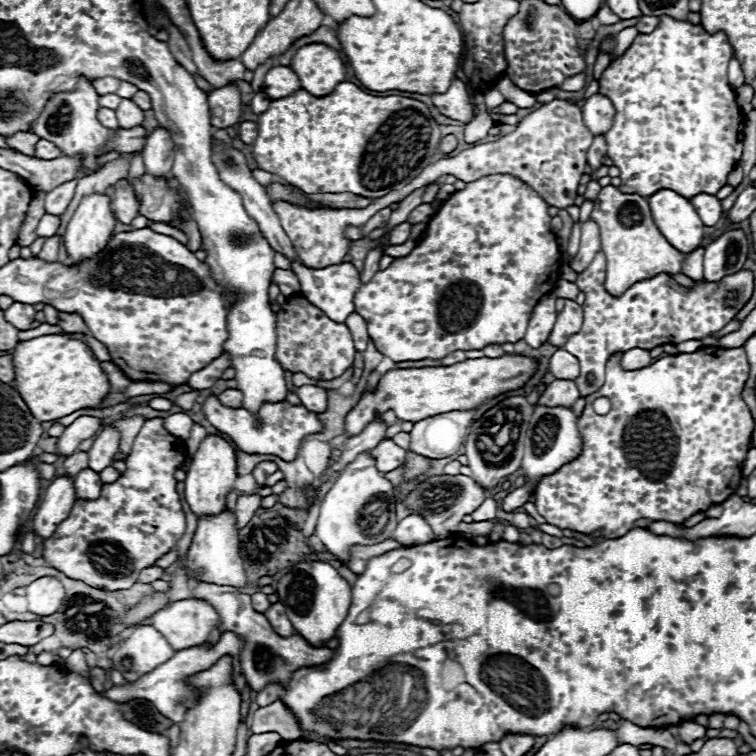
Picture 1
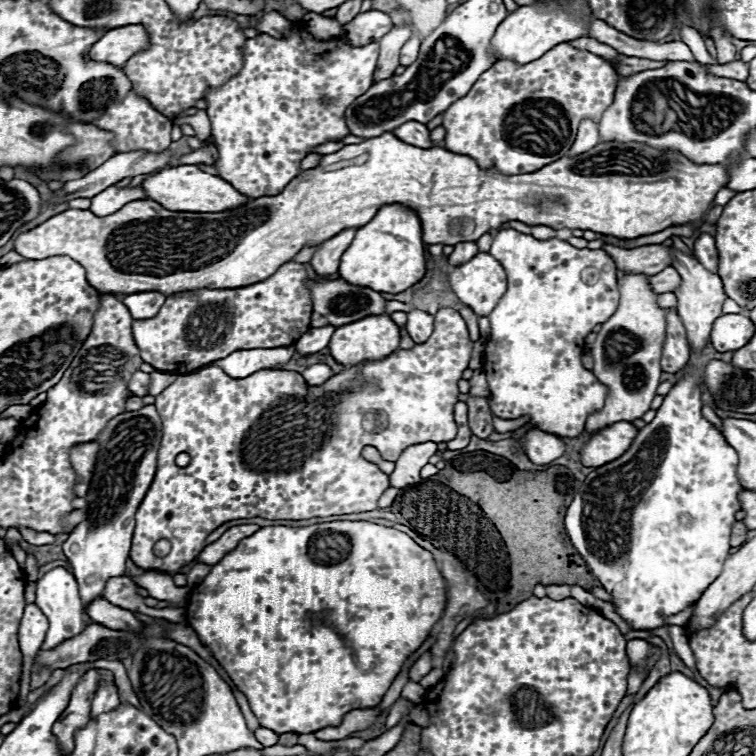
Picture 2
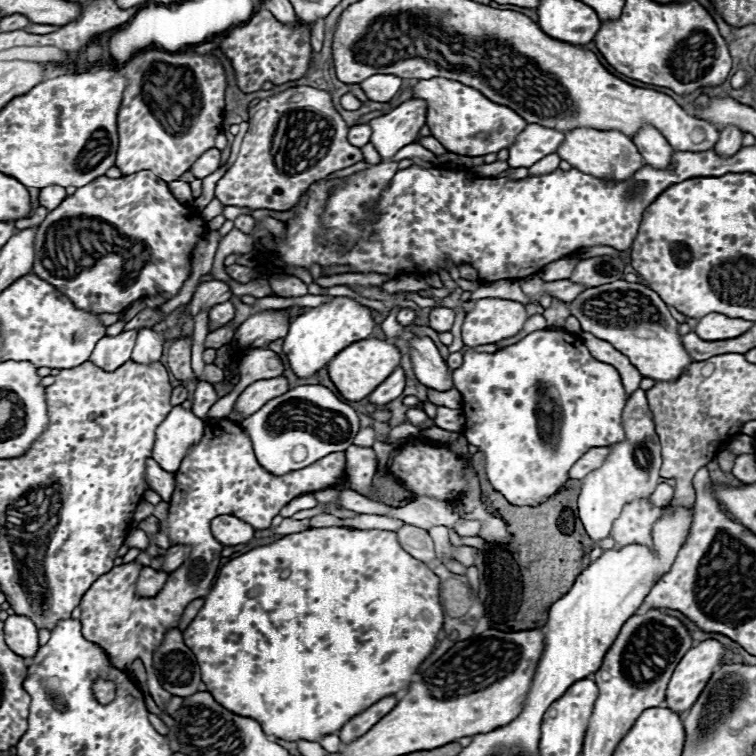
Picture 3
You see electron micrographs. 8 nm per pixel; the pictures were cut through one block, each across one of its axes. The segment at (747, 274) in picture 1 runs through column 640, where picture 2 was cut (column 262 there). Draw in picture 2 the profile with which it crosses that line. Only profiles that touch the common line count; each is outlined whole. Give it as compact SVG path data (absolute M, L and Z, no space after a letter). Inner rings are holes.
M286 262L270 278L244 288L200 288L166 298L154 318L134 320L132 332L140 356L156 370L186 374L236 350L276 348L294 344L310 330L312 302L306 290L304 264Z

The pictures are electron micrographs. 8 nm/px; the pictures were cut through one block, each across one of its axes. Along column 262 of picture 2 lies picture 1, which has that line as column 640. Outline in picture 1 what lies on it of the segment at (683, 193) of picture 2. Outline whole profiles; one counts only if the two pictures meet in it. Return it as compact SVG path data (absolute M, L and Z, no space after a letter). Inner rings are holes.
M604 186L598 194L598 202L592 210L592 220L600 226L602 250L606 254L606 290L610 294L622 294L628 286L652 278L658 272L676 274L680 272L684 254L680 254L654 224L650 204L638 194L624 194L616 186Z

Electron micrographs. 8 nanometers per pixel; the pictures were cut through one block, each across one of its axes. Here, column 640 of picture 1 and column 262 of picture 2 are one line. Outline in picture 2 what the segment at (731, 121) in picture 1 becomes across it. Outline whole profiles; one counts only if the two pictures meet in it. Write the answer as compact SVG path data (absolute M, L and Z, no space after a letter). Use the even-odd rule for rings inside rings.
M294 22L294 26L290 28L290 32L286 36L280 36L280 38L274 38L274 36L268 36L268 34L258 34L256 38L248 38L242 46L242 70L232 76L228 82L224 82L222 86L218 88L208 88L206 94L204 94L204 100L206 100L206 110L208 110L208 116L210 116L210 122L212 122L212 136L214 136L214 142L216 142L216 148L218 148L218 160L216 160L216 170L222 178L226 178L234 188L242 190L242 194L250 194L250 198L260 198L262 194L278 194L278 190L282 190L282 186L286 186L286 182L290 182L290 178L298 176L302 170L300 170L300 162L302 158L306 158L306 154L320 146L320 144L326 144L326 142L334 142L334 140L342 140L350 134L348 126L346 126L346 118L344 118L344 112L346 112L346 106L350 102L354 102L356 98L360 98L372 84L374 84L374 68L376 68L376 60L378 60L378 42L370 42L366 46L352 46L348 40L344 38L330 38L330 40L316 40L304 22ZM322 98L332 98L334 102L330 106L324 106L320 100Z

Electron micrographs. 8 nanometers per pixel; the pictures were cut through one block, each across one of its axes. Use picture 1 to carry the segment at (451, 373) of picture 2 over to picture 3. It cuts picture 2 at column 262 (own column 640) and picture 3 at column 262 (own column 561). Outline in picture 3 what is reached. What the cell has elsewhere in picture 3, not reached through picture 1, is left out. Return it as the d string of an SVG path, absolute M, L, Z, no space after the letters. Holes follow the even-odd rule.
M212 418L206 422L204 438L192 446L182 460L180 470L176 472L176 490L170 500L170 510L166 520L158 523L158 528L165 526L167 536L174 545L186 544L194 546L190 558L170 574L164 588L144 602L129 599L129 590L136 590L136 578L140 576L142 566L136 562L128 562L114 566L110 572L100 576L88 592L82 596L82 634L86 640L98 644L112 668L128 670L134 660L142 660L148 672L148 688L158 704L158 708L166 714L166 704L172 698L170 692L162 688L154 674L154 652L162 644L166 630L178 628L178 622L186 610L186 606L196 598L206 598L212 590L220 555L224 546L214 540L211 533L211 520L222 514L234 515L244 522L258 528L268 528L272 518L278 516L280 508L288 504L292 498L324 490L340 482L344 474L344 452L328 454L318 462L294 470L284 476L272 476L266 472L252 450L252 442L242 432L236 422L226 418Z

